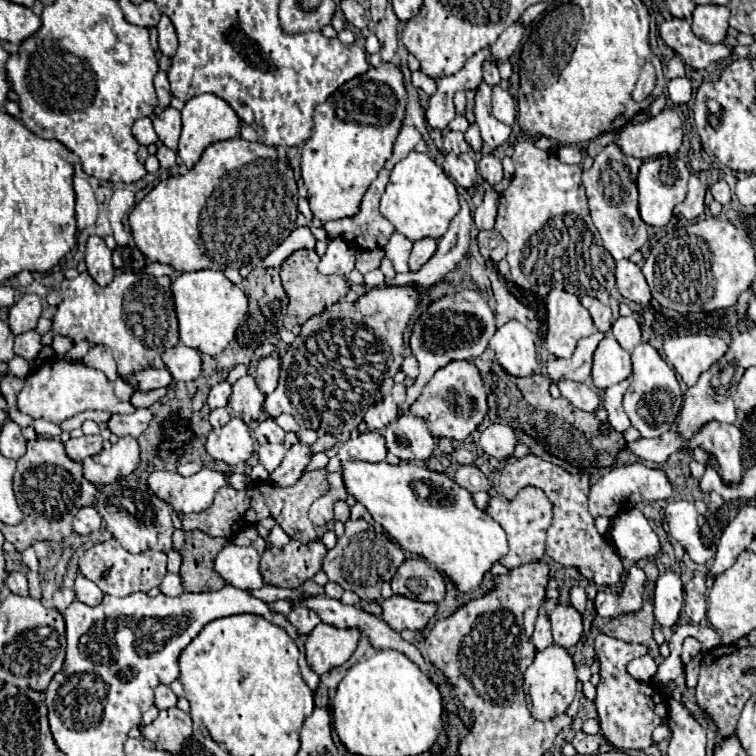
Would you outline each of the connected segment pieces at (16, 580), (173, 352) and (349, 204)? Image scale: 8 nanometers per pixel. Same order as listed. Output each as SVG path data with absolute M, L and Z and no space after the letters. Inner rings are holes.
M12 572L12 574L8 576L8 588L10 588L10 592L14 592L14 594L28 596L26 574L22 574L22 572Z
M178 342L174 348L166 350L162 360L164 360L166 368L170 370L170 374L174 376L174 380L190 382L200 376L200 370L202 370L200 352L184 346L182 342Z
M382 62L378 68L342 84L338 92L314 110L314 134L302 146L302 178L316 218L328 222L358 214L362 196L390 158L406 102L402 70L392 62Z

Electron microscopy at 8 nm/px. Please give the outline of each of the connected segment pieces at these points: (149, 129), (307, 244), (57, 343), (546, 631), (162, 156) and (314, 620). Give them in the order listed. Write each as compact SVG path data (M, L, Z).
M150 118L136 120L132 132L134 132L134 138L136 138L140 144L144 144L144 146L150 146L150 144L154 144L154 142L158 140L158 136L156 136L156 132L154 132L154 126L152 126L152 120L150 120Z
M296 228L274 252L270 252L266 258L264 258L264 266L280 266L292 252L296 250L312 250L316 244L314 236L310 234L308 228Z
M54 336L52 348L54 348L54 352L56 352L58 356L62 356L62 354L66 354L66 352L72 348L72 340L66 338L66 336Z
M546 614L538 616L536 628L534 628L534 634L532 634L532 642L534 642L536 650L544 650L554 642L552 640L552 632L550 632L550 622L548 622Z
M160 146L158 152L156 152L156 156L158 156L158 160L160 160L160 168L170 170L170 168L176 166L176 152L174 152L174 150L170 150L170 148L166 148L166 146Z
M294 606L292 612L288 614L288 620L300 630L300 634L308 634L314 626L318 626L322 622L320 616L306 606Z

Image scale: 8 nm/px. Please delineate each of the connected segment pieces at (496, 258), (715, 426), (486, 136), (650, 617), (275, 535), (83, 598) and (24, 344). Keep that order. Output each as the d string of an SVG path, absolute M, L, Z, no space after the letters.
M482 230L478 234L478 246L484 260L498 264L506 256L506 240L494 230Z
M710 422L690 444L686 444L690 450L696 446L704 452L712 454L720 464L720 474L726 482L740 482L742 478L742 464L740 464L740 430L734 424L722 424L722 422Z
M482 82L482 84L478 86L476 98L474 98L476 124L480 126L484 144L490 146L490 148L498 148L498 146L502 146L504 140L508 140L508 136L510 136L510 132L512 132L512 126L502 124L500 120L494 118L490 100L492 100L492 90L490 90L490 86L488 86L486 82Z
M654 562L644 566L646 572L646 584L644 584L644 602L642 608L634 614L622 614L612 618L610 622L604 624L602 632L608 636L614 636L618 640L624 642L634 642L634 644L642 644L648 648L648 654L658 660L660 652L658 652L658 644L652 638L652 626L654 626L654 604L652 604L652 596L654 596L654 582L658 578L658 568Z
M274 526L272 532L270 532L270 536L268 536L268 542L272 546L276 546L276 548L282 548L282 546L286 546L290 542L290 536L280 526Z
M78 574L76 578L76 584L74 584L74 592L76 592L76 598L88 606L96 606L102 602L104 594L102 590L92 582L92 580L86 580L82 574Z
M28 330L28 332L20 334L14 342L14 352L26 360L34 360L38 356L38 352L42 350L40 338L42 336L36 330Z

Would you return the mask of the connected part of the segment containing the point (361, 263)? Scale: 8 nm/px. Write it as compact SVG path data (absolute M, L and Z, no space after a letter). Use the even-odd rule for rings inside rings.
M382 248L372 250L372 252L358 252L356 254L355 268L360 270L362 274L366 274L370 270L376 270L376 268L380 268L380 262L382 262L384 256L386 254L384 254Z

